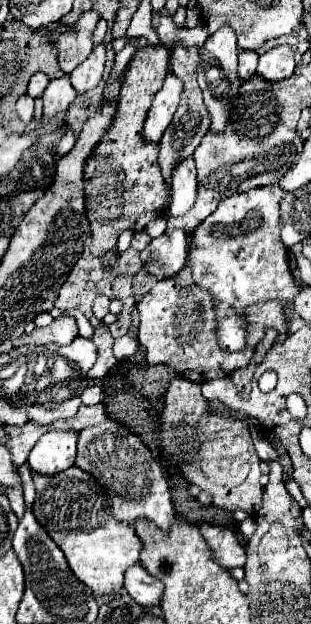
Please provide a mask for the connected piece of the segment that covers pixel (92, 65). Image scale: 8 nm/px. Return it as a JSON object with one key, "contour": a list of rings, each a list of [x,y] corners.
{"contour":[[[98,44],[98,46],[94,46],[92,54],[80,66],[74,68],[74,72],[70,74],[70,82],[72,82],[74,90],[78,92],[78,96],[96,88],[96,84],[102,80],[104,62],[106,62],[104,44]]]}

